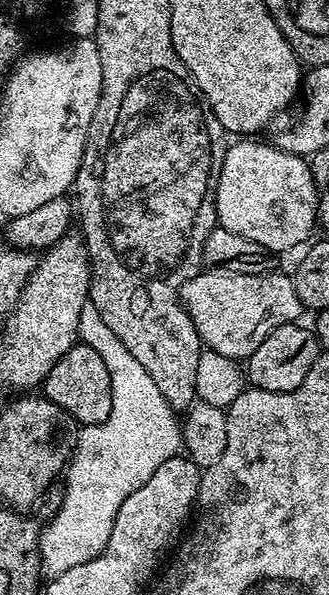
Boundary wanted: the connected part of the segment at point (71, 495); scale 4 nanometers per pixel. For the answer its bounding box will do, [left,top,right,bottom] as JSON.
[39,303,183,579]

